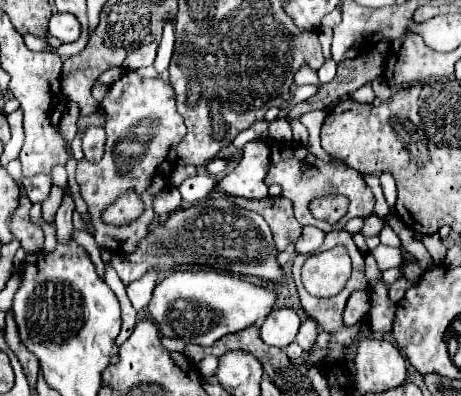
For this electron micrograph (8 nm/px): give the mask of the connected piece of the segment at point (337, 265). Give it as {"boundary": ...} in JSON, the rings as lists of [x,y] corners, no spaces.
{"boundary":[[[340,246],[311,255],[302,266],[302,282],[310,294],[332,298],[346,286],[350,272],[350,256]]]}

